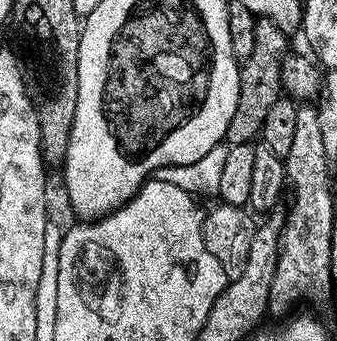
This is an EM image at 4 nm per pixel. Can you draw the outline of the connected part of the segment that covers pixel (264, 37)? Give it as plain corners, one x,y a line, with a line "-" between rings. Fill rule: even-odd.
265,19
256,20
256,47
252,47
252,55
241,62
238,74
240,75
240,99
236,99
236,115
232,115
232,123
228,123
225,140
230,145
253,142
261,134
262,124
272,103
276,103
282,87
282,58
287,56
287,34
276,27
276,23

